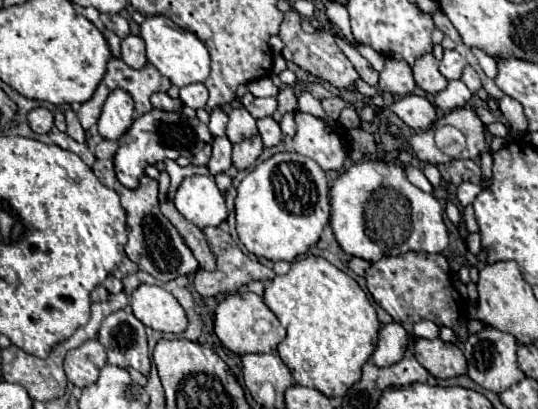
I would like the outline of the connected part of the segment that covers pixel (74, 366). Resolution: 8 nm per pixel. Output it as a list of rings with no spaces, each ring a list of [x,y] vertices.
[[[88,340],[66,354],[64,370],[74,386],[86,388],[98,380],[98,374],[104,364],[106,364],[106,352],[102,344],[98,340]]]

